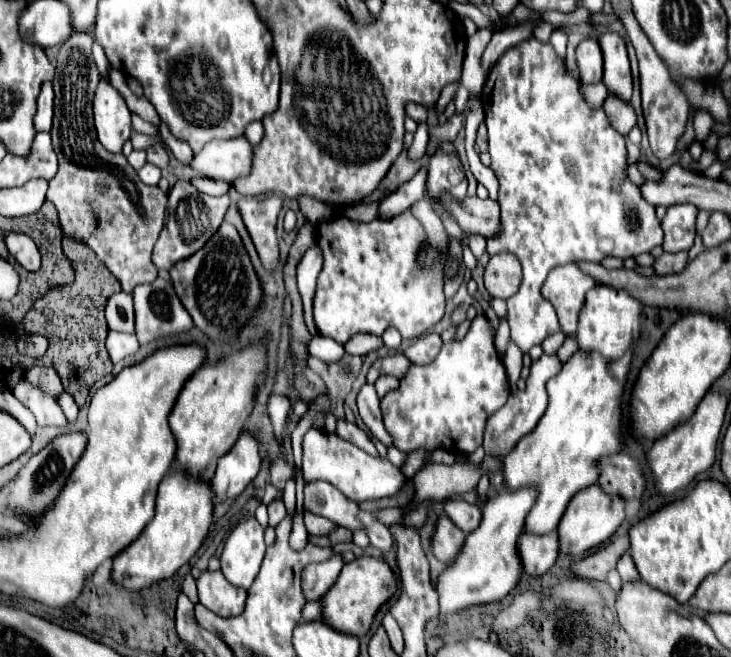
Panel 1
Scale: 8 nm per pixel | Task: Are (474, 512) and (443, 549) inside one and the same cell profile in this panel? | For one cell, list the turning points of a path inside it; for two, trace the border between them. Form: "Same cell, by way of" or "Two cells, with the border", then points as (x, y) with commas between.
Two cells, with the border (446, 514), (451, 519), (451, 522), (453, 522), (453, 524), (455, 524), (455, 526), (459, 530), (462, 530), (466, 535)

